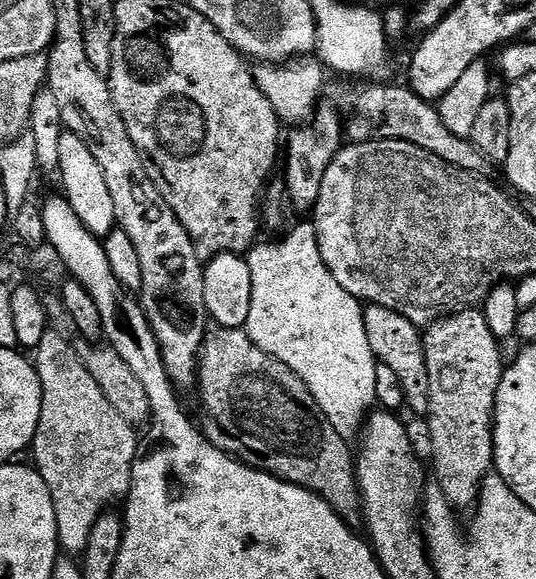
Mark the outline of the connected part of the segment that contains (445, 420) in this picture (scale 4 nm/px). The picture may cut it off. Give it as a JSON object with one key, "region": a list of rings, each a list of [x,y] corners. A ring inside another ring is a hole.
{"region":[[[482,309],[460,310],[426,327],[423,334],[425,360],[431,385],[431,413],[426,419],[431,429],[431,458],[435,461],[437,489],[447,497],[456,511],[470,511],[478,503],[479,492],[495,465],[495,401],[503,379],[505,361],[499,351],[500,339],[489,332]]]}

